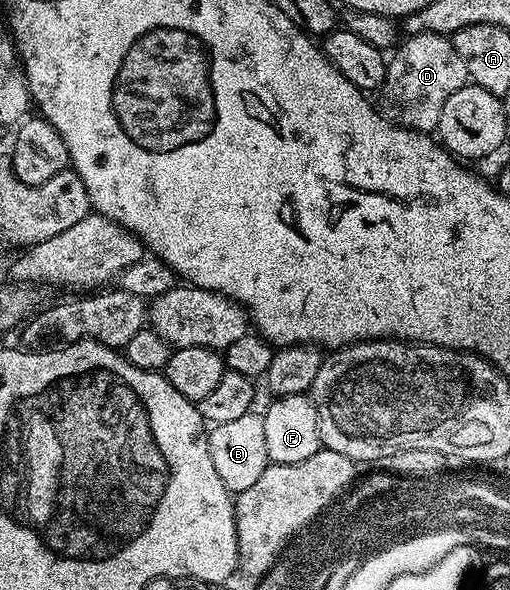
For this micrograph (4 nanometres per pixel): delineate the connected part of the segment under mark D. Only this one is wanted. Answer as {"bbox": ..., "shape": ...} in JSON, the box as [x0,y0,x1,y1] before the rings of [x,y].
{"bbox":[381,33,468,133],"shape":[[[437,33],[406,36],[394,48],[394,53],[395,56],[386,60],[387,72],[381,88],[382,114],[400,127],[424,133],[434,132],[441,121],[445,101],[449,101],[457,89],[468,86],[465,61],[461,61],[457,49],[453,49],[450,38]]]}

